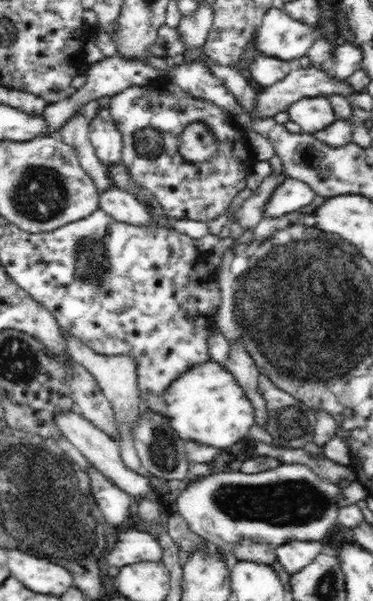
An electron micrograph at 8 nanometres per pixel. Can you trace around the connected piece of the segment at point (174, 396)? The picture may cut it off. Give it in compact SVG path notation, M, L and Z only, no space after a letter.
M213 360L202 365L192 366L186 373L183 373L167 391L166 401L168 407L164 415L168 417L171 421L170 425L184 440L193 439L201 444L225 448L225 446L239 442L243 436L247 436L251 426L255 424L255 407L246 395L244 388L225 365Z

